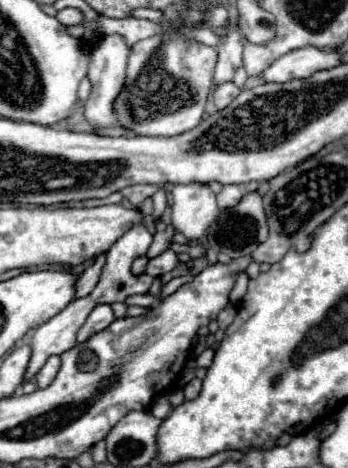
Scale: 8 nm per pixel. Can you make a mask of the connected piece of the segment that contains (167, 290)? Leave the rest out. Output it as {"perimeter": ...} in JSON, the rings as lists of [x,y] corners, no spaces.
{"perimeter":[[[188,272],[182,276],[176,277],[172,279],[169,283],[164,285],[161,290],[160,297],[161,299],[165,299],[169,295],[173,294],[181,285],[184,285],[187,282],[191,282],[195,278],[191,272]]]}

